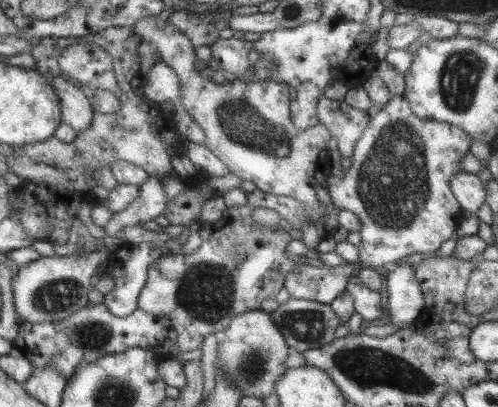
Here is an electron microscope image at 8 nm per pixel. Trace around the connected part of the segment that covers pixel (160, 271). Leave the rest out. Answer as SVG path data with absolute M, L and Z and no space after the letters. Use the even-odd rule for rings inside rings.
M320 187L316 192L322 209L319 220L308 216L310 210L304 202L268 194L257 188L247 195L246 205L226 207L216 222L201 222L199 234L203 244L193 253L188 252L188 256L185 254L184 262L172 262L172 253L164 252L154 264L150 264L138 307L144 312L168 316L171 320L178 336L175 357L202 348L206 334L224 330L232 318L261 308L262 302L278 296L284 286L284 276L305 264L285 254L286 247L293 240L288 228L302 233L301 241L308 249L333 238L339 227L340 209L333 203L327 187ZM265 208L277 212L279 223L271 225L254 220L254 211Z

